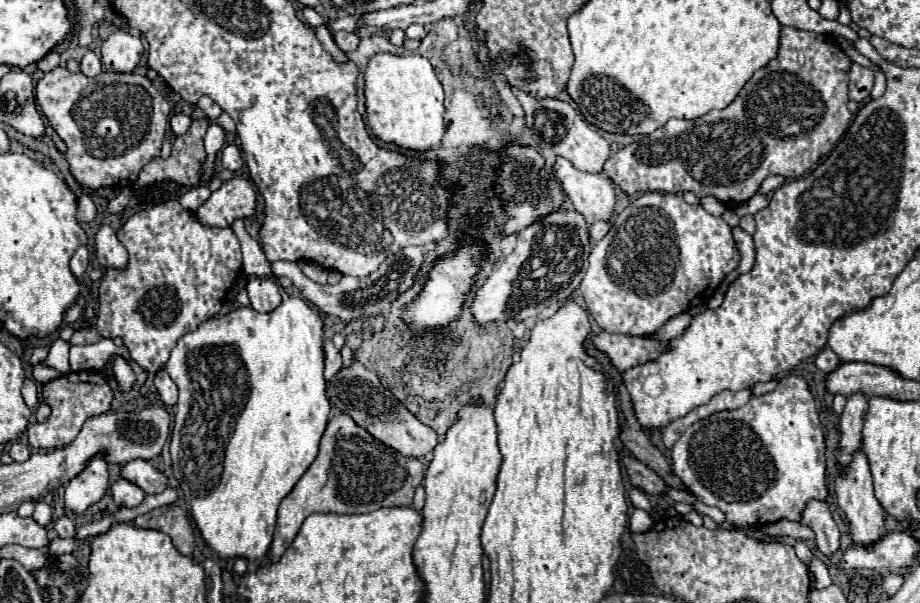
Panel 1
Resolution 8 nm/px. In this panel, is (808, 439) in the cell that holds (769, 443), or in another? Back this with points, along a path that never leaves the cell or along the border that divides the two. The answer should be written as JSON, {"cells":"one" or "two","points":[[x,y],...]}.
{"cells":"one","points":[[807,445]]}

